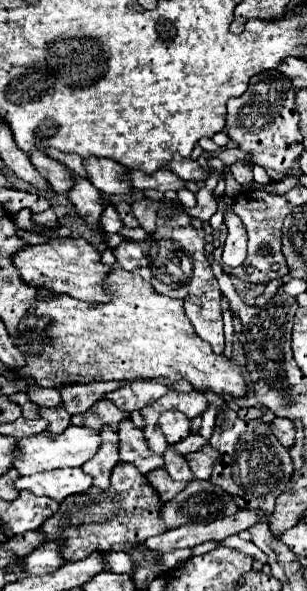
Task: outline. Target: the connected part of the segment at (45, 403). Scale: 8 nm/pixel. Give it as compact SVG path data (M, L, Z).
M29 385L29 399L39 407L59 407L61 395L57 389L41 389L37 385Z

